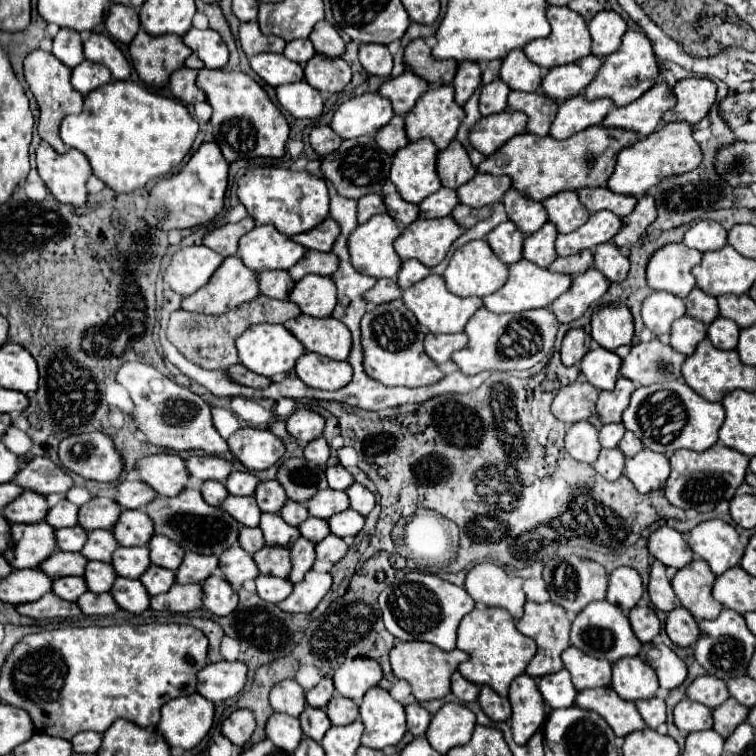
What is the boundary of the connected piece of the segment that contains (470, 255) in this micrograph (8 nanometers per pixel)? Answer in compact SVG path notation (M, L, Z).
M474 240L474 242L466 242L462 248L458 248L452 258L450 264L444 272L444 280L448 284L448 290L466 298L466 296L488 296L492 292L496 292L498 288L502 288L508 280L508 266L504 266L496 254L492 254L492 248L488 246L488 242L484 240Z

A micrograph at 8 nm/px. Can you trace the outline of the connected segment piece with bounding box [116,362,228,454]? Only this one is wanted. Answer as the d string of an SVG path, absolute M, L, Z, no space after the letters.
M126 362L116 380L130 392L136 406L138 428L146 434L146 440L154 446L164 446L174 452L182 450L204 450L208 454L226 454L228 442L218 434L212 422L212 406L186 386L166 378L156 368L142 362Z

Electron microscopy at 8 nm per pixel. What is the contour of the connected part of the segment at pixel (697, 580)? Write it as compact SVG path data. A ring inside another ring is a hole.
M694 560L692 564L680 568L672 580L674 594L696 620L712 620L722 610L722 604L710 594L714 580L716 576L704 560Z

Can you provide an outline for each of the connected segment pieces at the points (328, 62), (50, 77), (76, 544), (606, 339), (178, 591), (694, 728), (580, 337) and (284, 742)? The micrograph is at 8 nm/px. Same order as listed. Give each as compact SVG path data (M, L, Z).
M316 54L304 68L304 80L326 94L338 94L350 82L350 66L342 58L328 58Z
M34 50L24 58L24 78L26 78L26 82L30 86L30 92L32 92L34 100L38 102L38 108L40 108L38 134L54 150L60 150L60 154L66 152L66 146L64 146L64 142L60 140L60 134L58 134L60 122L70 114L80 114L82 112L82 100L84 100L84 96L72 88L70 72L72 70L68 66L64 66L62 62L58 62L54 54L44 52L44 50Z
M80 526L56 530L56 542L58 542L58 548L60 550L68 550L68 552L82 550L86 540L88 540L88 532L86 530L80 530Z
M598 306L592 312L590 336L606 350L616 350L622 344L630 344L634 336L634 318L628 306Z
M174 584L168 592L152 598L152 610L170 612L194 612L202 608L202 584Z
M684 698L674 708L674 724L684 734L698 732L698 730L710 730L712 728L712 710L700 702Z
M572 328L566 332L564 340L562 340L562 348L560 348L560 356L562 356L562 364L564 366L574 366L578 364L586 352L590 350L590 338L582 328Z
M272 714L266 722L266 738L280 750L292 754L302 740L300 720L288 714Z

